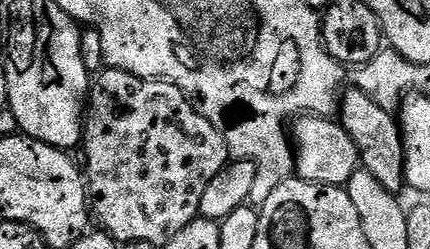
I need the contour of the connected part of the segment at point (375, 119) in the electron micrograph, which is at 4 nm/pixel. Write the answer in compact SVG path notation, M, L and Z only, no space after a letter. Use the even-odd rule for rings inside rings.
M351 89L340 100L340 122L356 145L361 170L372 173L372 177L376 177L376 181L380 181L384 189L401 192L406 181L406 169L402 128L399 127L397 118L391 112L380 109L380 105L376 105L376 101L368 97L368 93Z

